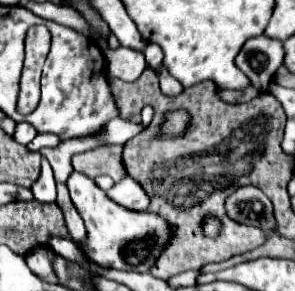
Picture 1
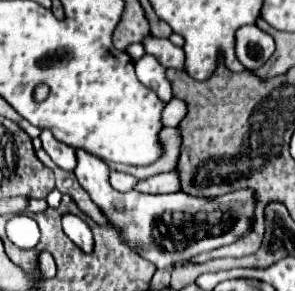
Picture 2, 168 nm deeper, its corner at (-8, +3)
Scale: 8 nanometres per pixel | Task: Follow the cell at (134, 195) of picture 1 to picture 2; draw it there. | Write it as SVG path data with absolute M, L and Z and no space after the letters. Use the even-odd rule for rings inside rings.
M176 172L158 174L158 176L152 176L152 178L148 178L148 180L140 180L140 184L136 186L136 190L148 192L148 194L178 192L178 190L180 190L180 178L178 178Z

